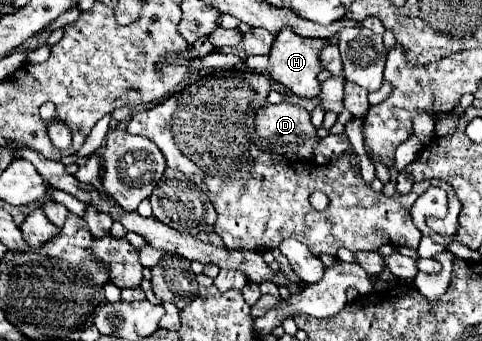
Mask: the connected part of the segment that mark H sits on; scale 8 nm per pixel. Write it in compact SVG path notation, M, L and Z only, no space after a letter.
M282 28L282 32L278 32L274 46L268 54L270 62L268 62L268 74L272 80L284 84L286 88L290 88L294 94L298 96L318 96L320 92L320 80L318 74L324 70L320 64L320 50L330 44L330 40L320 40L320 38L304 38L298 36L292 28Z

